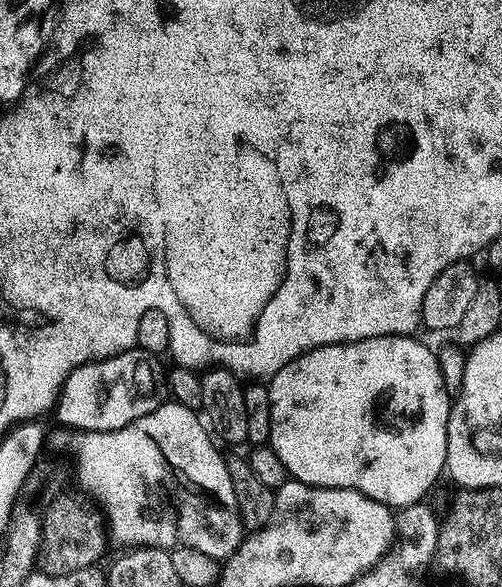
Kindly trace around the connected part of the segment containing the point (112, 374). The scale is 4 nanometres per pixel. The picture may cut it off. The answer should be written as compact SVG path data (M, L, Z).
M140 349L124 351L118 355L112 355L109 359L94 359L77 367L67 377L67 381L61 387L61 396L55 404L55 416L61 423L69 427L77 427L78 432L83 431L114 431L123 429L131 421L143 417L167 399L167 383L163 378L163 371L157 368L158 361L152 354Z

